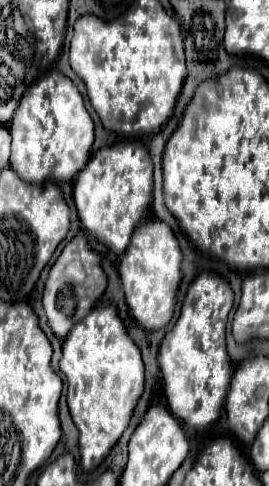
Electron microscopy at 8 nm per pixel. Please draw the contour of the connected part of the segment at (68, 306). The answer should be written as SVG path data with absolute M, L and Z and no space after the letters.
M77 232L77 236L67 242L59 258L49 270L45 290L43 290L43 308L49 318L49 326L59 338L65 338L73 324L83 320L89 310L97 304L103 290L107 286L107 274L101 268L101 256L89 246L89 236L85 232Z

